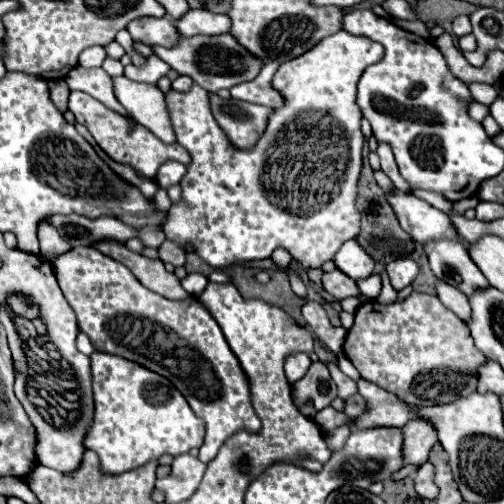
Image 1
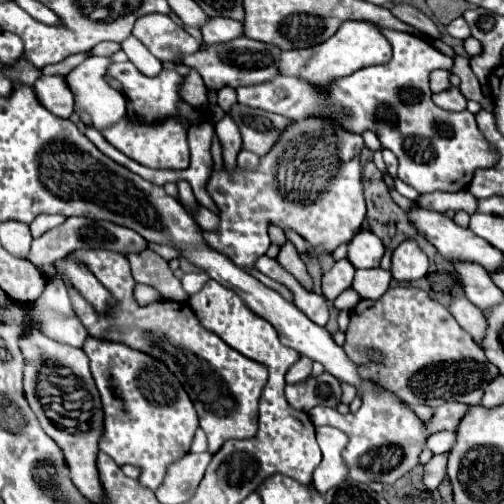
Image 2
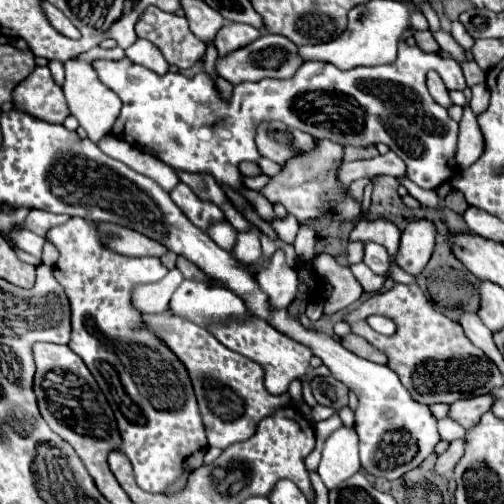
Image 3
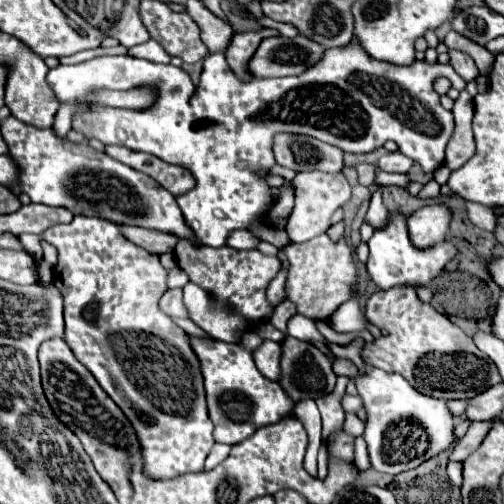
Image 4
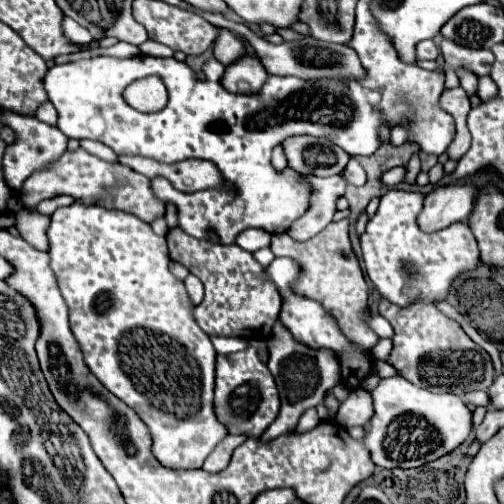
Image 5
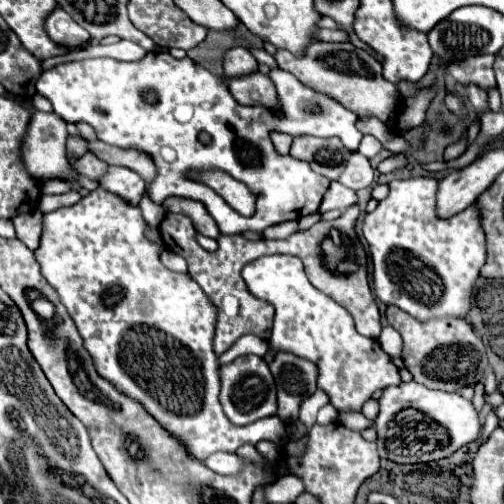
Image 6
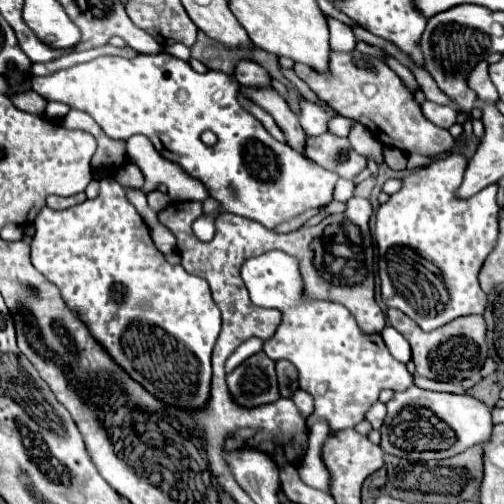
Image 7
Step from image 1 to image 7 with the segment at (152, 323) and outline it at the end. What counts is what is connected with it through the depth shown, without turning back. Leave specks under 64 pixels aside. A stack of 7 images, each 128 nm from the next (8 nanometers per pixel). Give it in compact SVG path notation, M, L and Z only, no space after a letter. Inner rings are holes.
M258 352L228 374L228 388L242 406L260 406L280 398L274 360Z

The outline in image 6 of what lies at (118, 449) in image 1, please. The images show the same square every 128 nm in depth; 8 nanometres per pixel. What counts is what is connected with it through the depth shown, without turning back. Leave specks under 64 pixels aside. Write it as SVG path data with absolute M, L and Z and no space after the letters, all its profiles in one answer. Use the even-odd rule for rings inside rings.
M100 186L74 206L42 214L40 246L34 252L36 262L40 264L42 276L60 294L62 304L76 322L98 374L126 396L138 400L168 432L184 442L188 452L198 460L206 460L218 450L236 452L240 446L254 446L260 440L280 444L286 436L286 426L278 416L268 416L248 426L236 426L224 416L218 400L218 358L214 372L212 350L218 308L188 274L172 272L160 262L160 248L146 238L144 224L136 204L128 204Z

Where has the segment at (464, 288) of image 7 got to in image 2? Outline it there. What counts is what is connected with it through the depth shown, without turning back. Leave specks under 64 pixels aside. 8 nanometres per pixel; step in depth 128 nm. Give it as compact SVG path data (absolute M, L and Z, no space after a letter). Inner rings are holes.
M360 230L350 242L346 258L354 264L354 268L380 268L382 240L368 236L368 230Z

